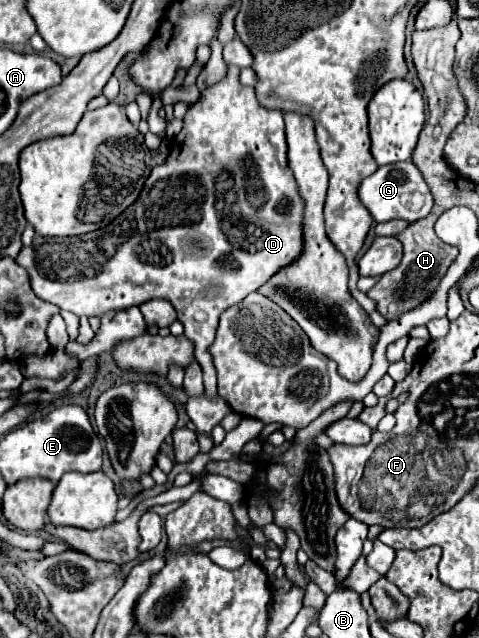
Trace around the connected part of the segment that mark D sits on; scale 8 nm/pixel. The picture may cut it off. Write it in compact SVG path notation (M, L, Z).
M228 66L226 78L220 80L216 86L202 92L200 100L186 112L184 128L172 140L170 154L168 154L166 162L152 168L152 174L148 176L148 182L144 182L144 190L140 192L140 198L136 198L136 202L132 206L128 206L128 210L124 210L124 214L114 218L106 228L96 230L96 232L88 232L88 234L82 234L82 236L70 236L70 238L36 236L34 242L30 246L22 246L20 254L16 256L16 262L20 262L20 266L24 266L28 270L34 294L38 298L42 298L44 302L50 302L50 304L54 304L62 310L68 310L76 316L102 316L108 310L124 310L124 308L130 308L130 306L140 306L140 304L154 300L154 298L170 300L176 314L178 314L178 320L184 326L184 334L196 344L196 350L202 352L202 360L198 364L204 370L205 393L211 398L217 396L217 378L214 366L212 366L212 358L208 354L208 346L214 342L214 334L216 334L220 314L226 308L234 306L236 302L244 300L258 286L268 282L268 278L272 274L276 274L282 266L288 266L292 260L296 260L296 256L302 250L302 210L304 210L304 202L298 196L298 188L296 188L292 170L288 168L288 160L286 160L286 138L284 138L282 112L262 108L258 104L256 96L254 96L254 88L242 86L238 82L238 72L240 72L240 68Z

